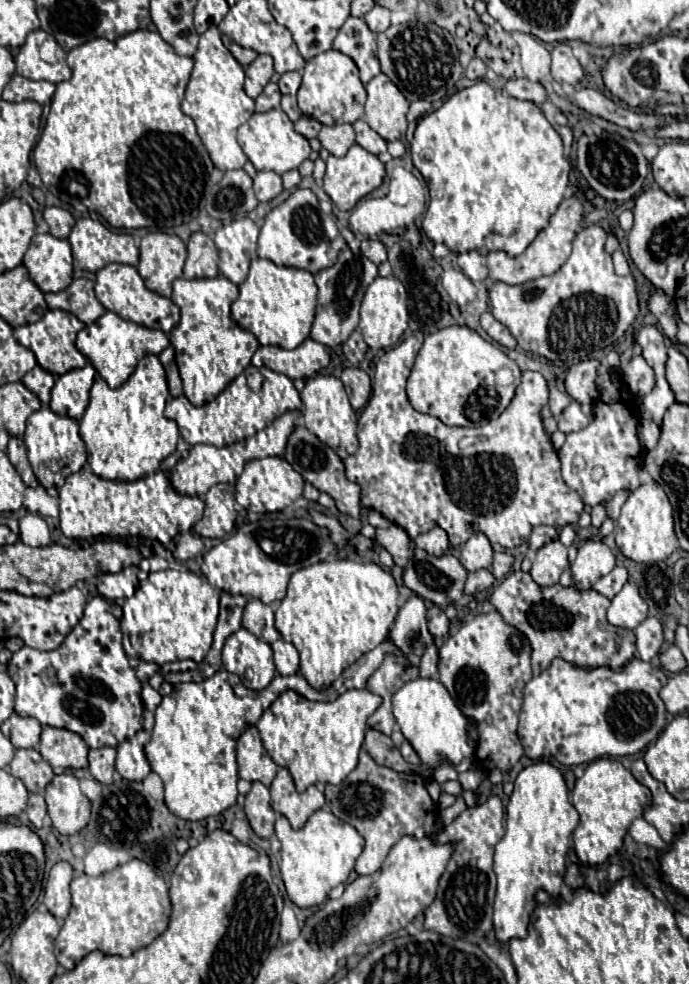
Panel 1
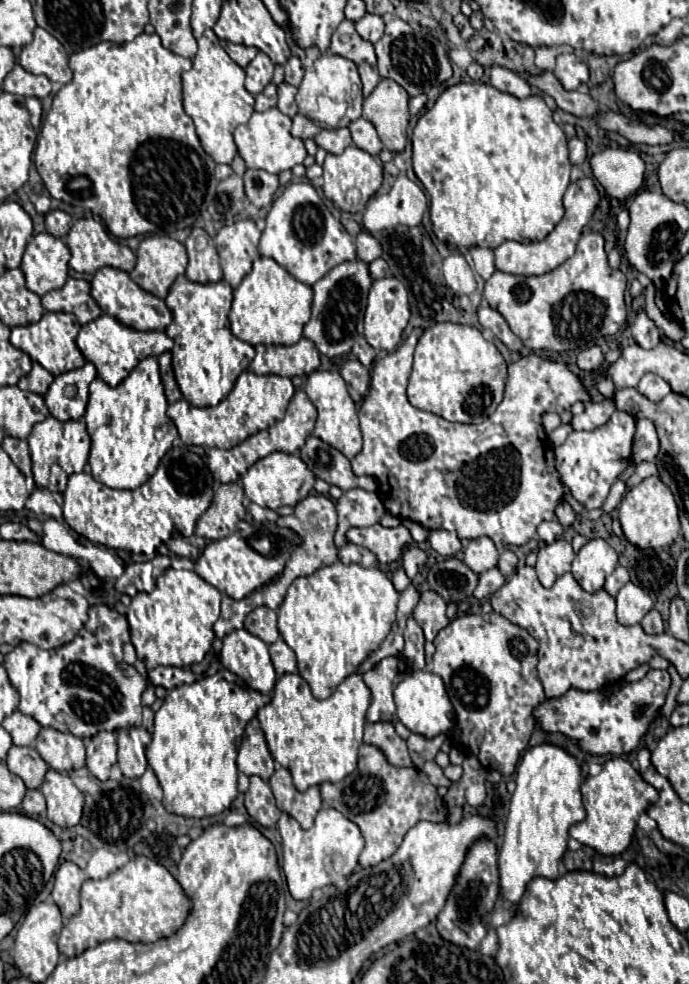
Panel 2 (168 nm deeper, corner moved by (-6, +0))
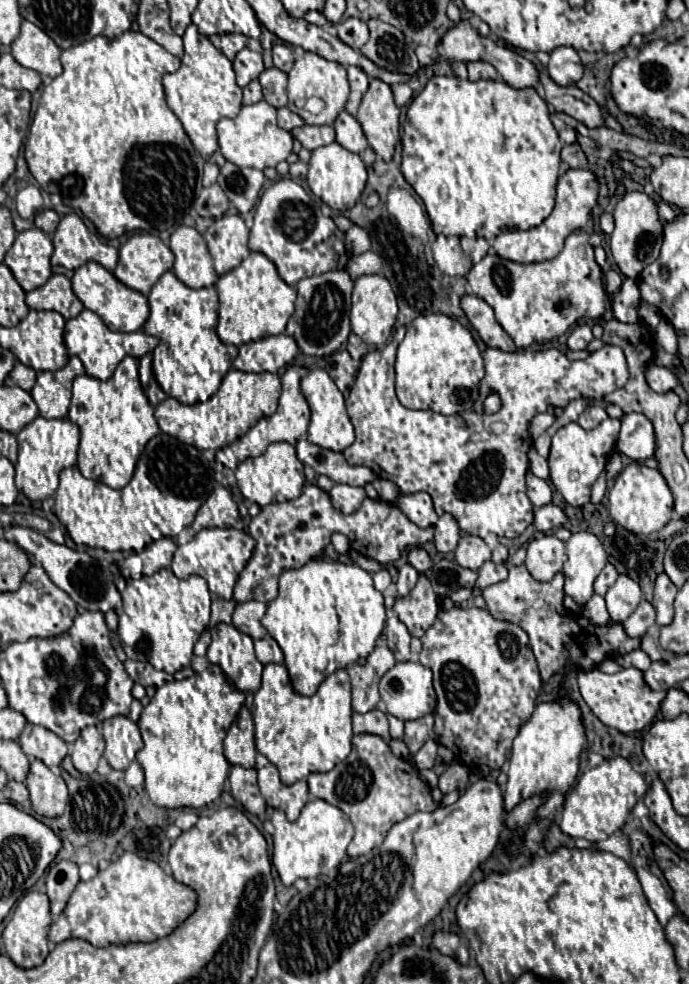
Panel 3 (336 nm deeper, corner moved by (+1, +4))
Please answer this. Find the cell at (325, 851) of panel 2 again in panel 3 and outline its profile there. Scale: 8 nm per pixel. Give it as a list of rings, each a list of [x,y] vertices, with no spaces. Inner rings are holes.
[[[313,799],[307,801],[299,819],[297,821],[287,821],[285,813],[275,809],[271,815],[271,823],[275,827],[273,833],[273,865],[283,881],[283,885],[293,885],[299,877],[318,877],[324,874],[326,865],[326,876],[335,877],[341,862],[347,859],[346,850],[349,841],[353,839],[353,825],[349,817],[339,811],[339,807],[323,801],[323,799]]]

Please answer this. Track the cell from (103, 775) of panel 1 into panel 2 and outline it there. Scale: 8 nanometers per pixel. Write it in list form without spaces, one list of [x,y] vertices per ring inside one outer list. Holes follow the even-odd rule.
[[[102,731],[86,741],[86,767],[96,779],[106,781],[110,777],[112,765],[116,763],[116,753],[116,733]]]

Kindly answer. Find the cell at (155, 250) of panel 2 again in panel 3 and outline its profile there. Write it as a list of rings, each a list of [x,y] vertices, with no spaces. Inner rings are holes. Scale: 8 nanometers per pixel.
[[[135,233],[127,239],[127,243],[119,249],[119,263],[113,271],[113,275],[127,287],[147,295],[151,291],[151,287],[157,283],[157,279],[167,273],[173,267],[173,253],[171,249],[155,235],[151,233]]]

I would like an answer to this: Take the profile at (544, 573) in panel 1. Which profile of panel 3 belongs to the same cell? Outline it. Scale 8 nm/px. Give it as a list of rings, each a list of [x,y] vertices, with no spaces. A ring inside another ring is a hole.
[[[543,535],[529,543],[525,567],[537,581],[551,581],[567,560],[565,543],[555,535]]]

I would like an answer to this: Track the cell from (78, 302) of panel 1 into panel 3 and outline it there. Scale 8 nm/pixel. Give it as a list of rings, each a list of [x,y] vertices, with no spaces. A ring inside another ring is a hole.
[[[51,275],[49,281],[25,295],[29,309],[57,311],[65,319],[73,319],[83,311],[83,303],[71,291],[71,281],[65,275]]]

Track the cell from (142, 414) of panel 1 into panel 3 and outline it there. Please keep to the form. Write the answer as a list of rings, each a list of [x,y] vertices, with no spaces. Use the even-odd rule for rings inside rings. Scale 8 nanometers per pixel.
[[[125,357],[107,381],[79,375],[79,379],[73,383],[67,419],[81,431],[77,469],[83,477],[101,481],[113,489],[123,489],[131,481],[143,447],[159,433],[153,407],[149,405],[139,383],[135,357]]]

